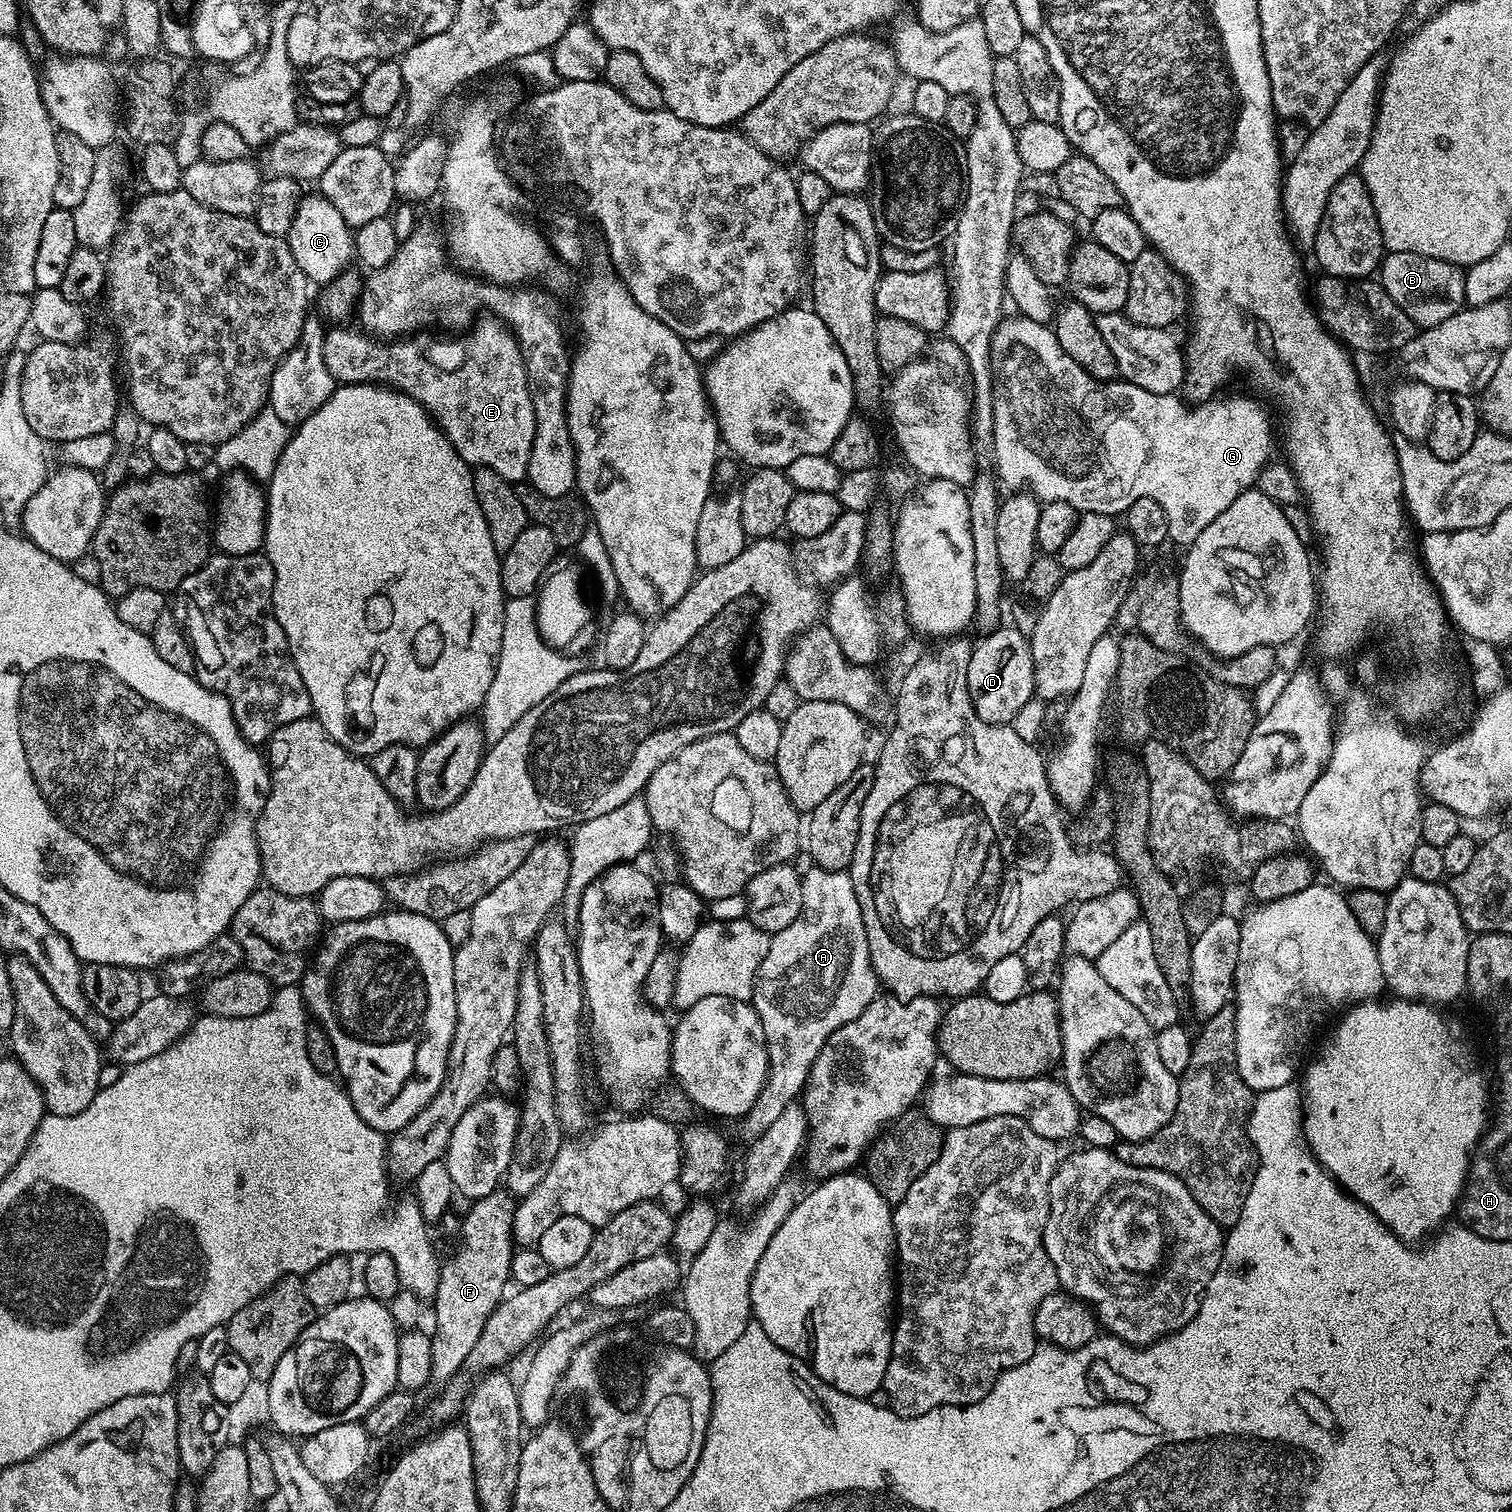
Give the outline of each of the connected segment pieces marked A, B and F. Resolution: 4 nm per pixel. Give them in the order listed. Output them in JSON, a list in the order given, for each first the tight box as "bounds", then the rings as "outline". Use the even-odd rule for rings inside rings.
[{"bounds":[739,866,878,1142],"outline":[[[815,866],[809,867],[809,869],[809,872],[805,871],[802,876],[802,910],[798,914],[798,918],[794,918],[794,922],[790,922],[790,926],[786,926],[786,930],[777,932],[772,936],[770,950],[766,950],[766,958],[762,958],[762,966],[758,966],[756,985],[752,991],[750,1003],[762,1022],[764,1040],[768,1043],[768,1082],[764,1084],[758,1094],[754,1106],[750,1106],[750,1110],[739,1121],[740,1128],[744,1131],[745,1141],[748,1142],[766,1134],[766,1130],[782,1114],[782,1110],[797,1101],[808,1083],[808,1075],[826,1042],[826,1038],[830,1038],[830,1034],[834,1034],[834,1030],[838,1030],[838,1026],[846,1026],[846,1022],[854,1022],[854,1018],[858,1018],[858,1014],[862,1014],[862,1010],[866,1010],[866,1006],[870,1006],[870,1002],[878,995],[876,971],[872,969],[870,946],[866,942],[866,926],[862,922],[862,910],[858,906],[858,898],[854,894],[851,875],[847,871],[831,872]]]},{"bounds":[1378,248,1465,329],"outline":[[[1397,248],[1396,251],[1389,251],[1382,259],[1380,263],[1380,267],[1378,269],[1378,283],[1383,286],[1383,289],[1386,290],[1387,294],[1390,295],[1390,298],[1397,302],[1404,310],[1406,310],[1406,314],[1412,321],[1415,322],[1417,327],[1421,329],[1432,328],[1437,325],[1439,322],[1445,321],[1446,318],[1452,317],[1454,313],[1459,312],[1460,309],[1465,305],[1465,278],[1463,267],[1459,264],[1454,264],[1450,262],[1446,262],[1444,259],[1438,258],[1430,258],[1428,255],[1419,255],[1417,252],[1406,251],[1403,248]]]},{"bounds":[431,1190,514,1386],"outline":[[[497,1190],[471,1205],[465,1216],[462,1216],[462,1233],[464,1241],[453,1260],[444,1260],[440,1269],[440,1281],[436,1287],[434,1303],[436,1303],[436,1332],[431,1333],[433,1348],[433,1368],[431,1383],[443,1386],[463,1369],[470,1350],[474,1350],[474,1342],[478,1342],[478,1334],[482,1334],[482,1326],[494,1314],[494,1310],[506,1295],[504,1287],[510,1284],[511,1262],[514,1253],[512,1220],[514,1200],[507,1191]]]}]

